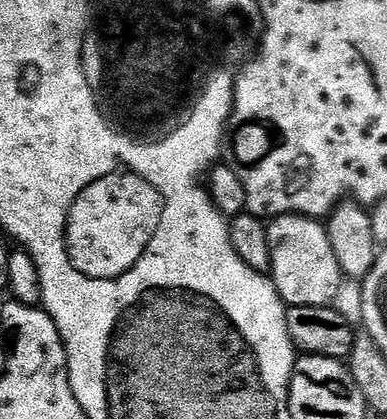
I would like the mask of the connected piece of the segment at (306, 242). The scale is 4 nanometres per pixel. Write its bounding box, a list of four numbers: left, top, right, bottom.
[266,215,344,307]

